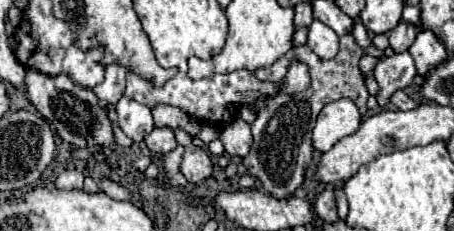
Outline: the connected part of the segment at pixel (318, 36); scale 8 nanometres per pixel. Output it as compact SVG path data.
M313 20L313 24L309 26L309 38L307 38L307 46L319 56L319 58L333 58L339 52L339 36L325 26L319 20Z

